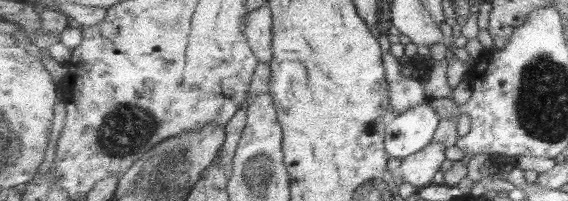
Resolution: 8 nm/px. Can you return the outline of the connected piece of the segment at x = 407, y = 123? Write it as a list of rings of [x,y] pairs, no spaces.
[[[428,97],[423,104],[393,117],[388,124],[386,151],[392,159],[405,159],[433,143],[442,118],[430,103],[432,100]]]

